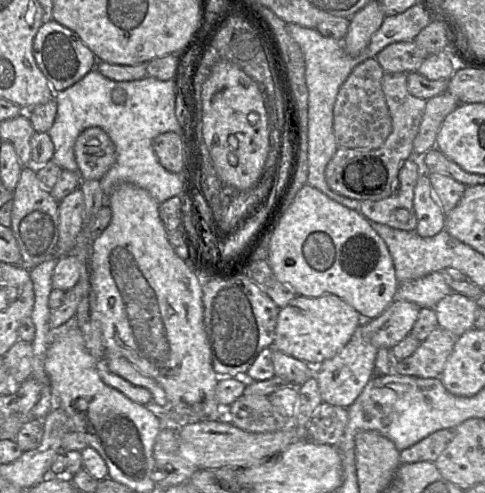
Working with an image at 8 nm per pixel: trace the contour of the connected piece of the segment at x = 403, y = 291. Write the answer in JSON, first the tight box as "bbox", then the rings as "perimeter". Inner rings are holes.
{"bbox":[396,269,454,308],"perimeter":[[[444,269],[416,280],[398,283],[396,298],[413,302],[420,308],[434,308],[439,300],[454,292],[448,286],[448,280],[452,278]]]}

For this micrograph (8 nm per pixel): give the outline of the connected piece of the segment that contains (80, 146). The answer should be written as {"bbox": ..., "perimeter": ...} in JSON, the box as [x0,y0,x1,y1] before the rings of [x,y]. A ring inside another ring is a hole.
{"bbox":[74,127,116,180],"perimeter":[[[99,127],[85,129],[76,139],[74,153],[82,180],[101,180],[116,161],[115,146]]]}

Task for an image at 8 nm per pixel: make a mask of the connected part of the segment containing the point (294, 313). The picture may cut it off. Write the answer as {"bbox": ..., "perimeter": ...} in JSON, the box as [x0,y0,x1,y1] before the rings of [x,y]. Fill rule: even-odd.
{"bbox":[272,294,363,366],"perimeter":[[[334,294],[320,297],[296,295],[279,310],[272,347],[310,366],[318,366],[339,353],[363,321],[350,304]]]}

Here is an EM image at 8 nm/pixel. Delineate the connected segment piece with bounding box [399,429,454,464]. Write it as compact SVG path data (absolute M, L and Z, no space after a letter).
M454 429L436 431L399 453L400 464L435 462L454 436Z

